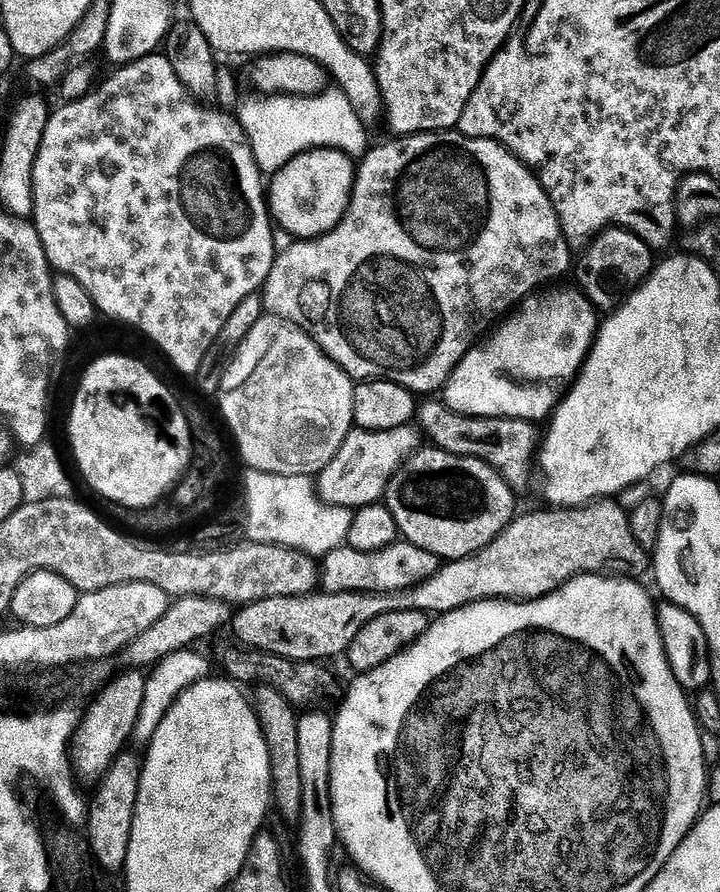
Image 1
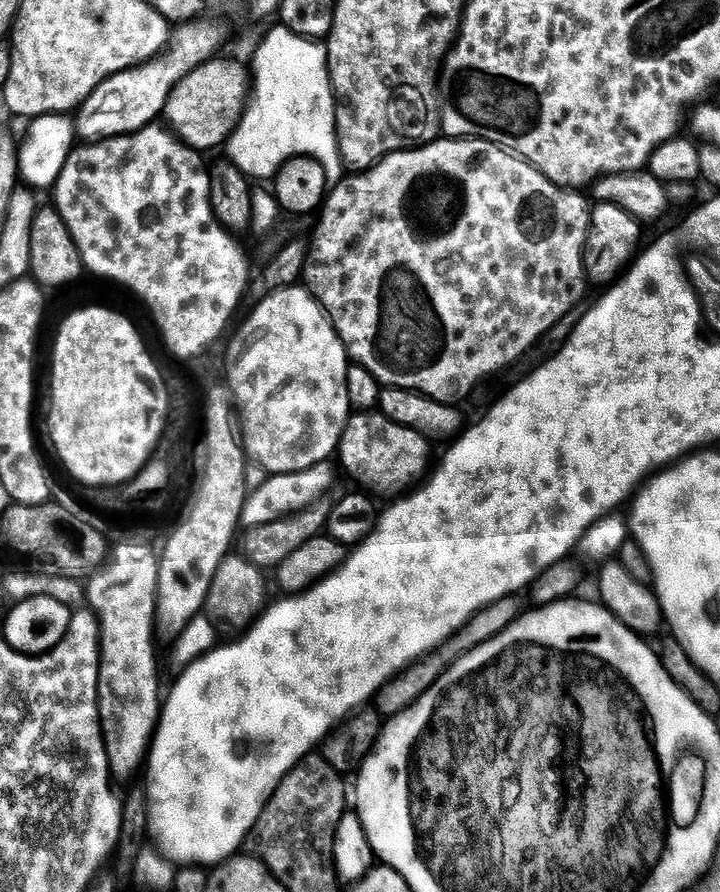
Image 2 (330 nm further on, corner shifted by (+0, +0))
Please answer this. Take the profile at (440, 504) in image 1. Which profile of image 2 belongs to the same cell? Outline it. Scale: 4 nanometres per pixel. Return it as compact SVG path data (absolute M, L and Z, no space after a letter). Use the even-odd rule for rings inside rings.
M356 412L349 415L340 439L338 460L357 480L359 487L373 497L400 498L411 493L429 475L428 459L432 456L429 437L410 430L382 414Z

